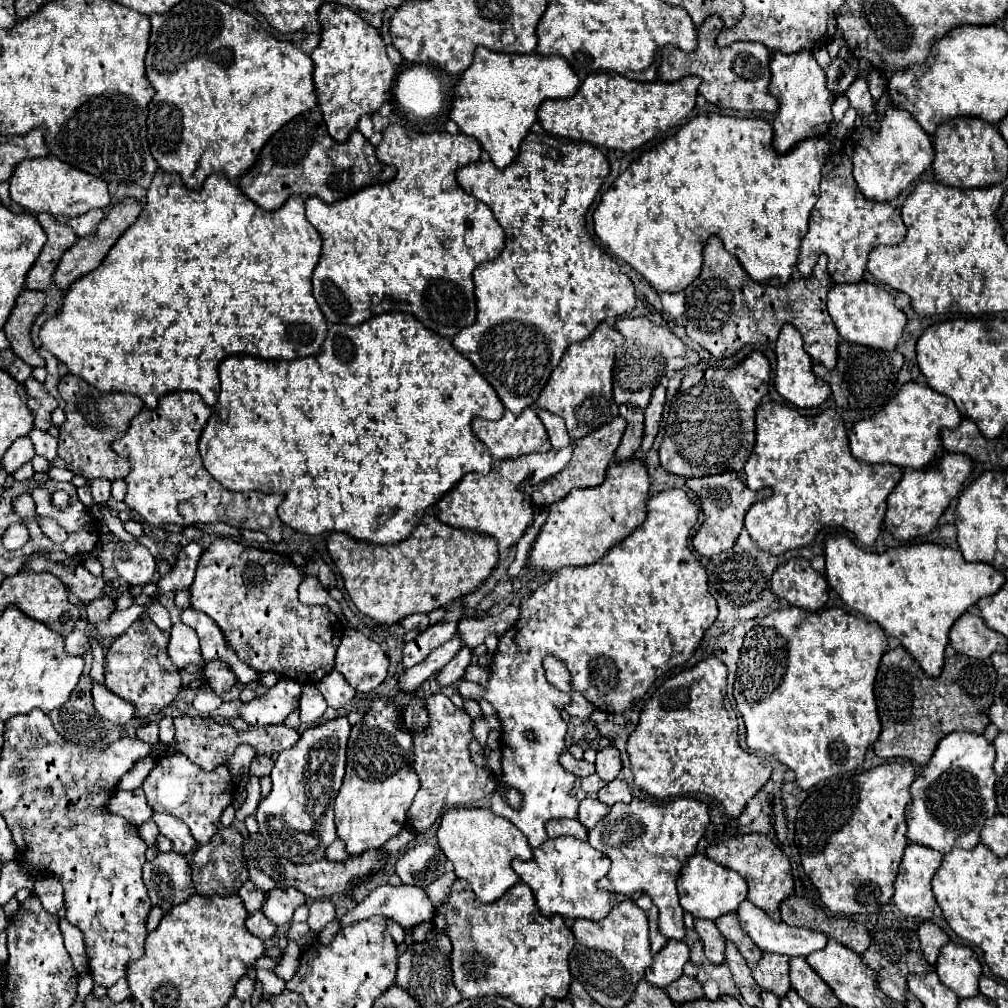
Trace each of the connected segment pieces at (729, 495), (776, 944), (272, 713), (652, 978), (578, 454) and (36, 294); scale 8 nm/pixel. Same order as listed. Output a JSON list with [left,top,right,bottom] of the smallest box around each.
[[686,471,770,555],[738,901,828,957],[240,679,300,725],[646,939,690,987],[530,417,626,505],[4,289,46,367]]

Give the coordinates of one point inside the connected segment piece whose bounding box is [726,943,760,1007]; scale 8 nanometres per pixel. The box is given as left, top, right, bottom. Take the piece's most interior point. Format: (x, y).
(745, 982)

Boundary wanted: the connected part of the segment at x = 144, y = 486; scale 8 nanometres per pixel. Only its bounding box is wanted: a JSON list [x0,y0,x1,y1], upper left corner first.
[112,391,284,544]

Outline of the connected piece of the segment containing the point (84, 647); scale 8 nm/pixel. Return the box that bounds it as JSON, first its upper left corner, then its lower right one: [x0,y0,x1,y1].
[64,631,88,655]

